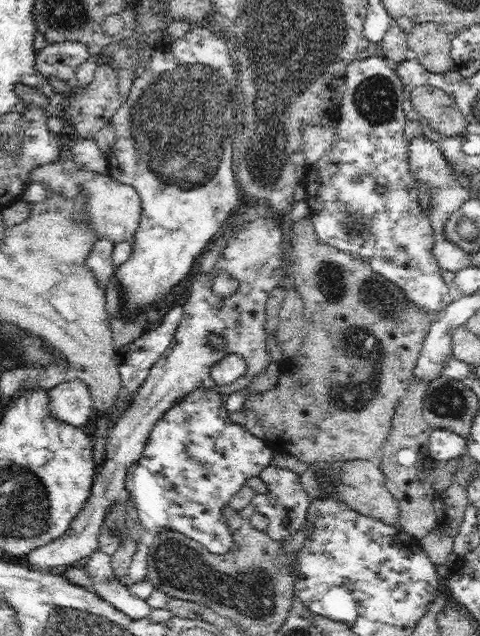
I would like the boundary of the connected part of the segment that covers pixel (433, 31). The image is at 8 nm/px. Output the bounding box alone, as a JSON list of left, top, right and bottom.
[407,22,457,73]

